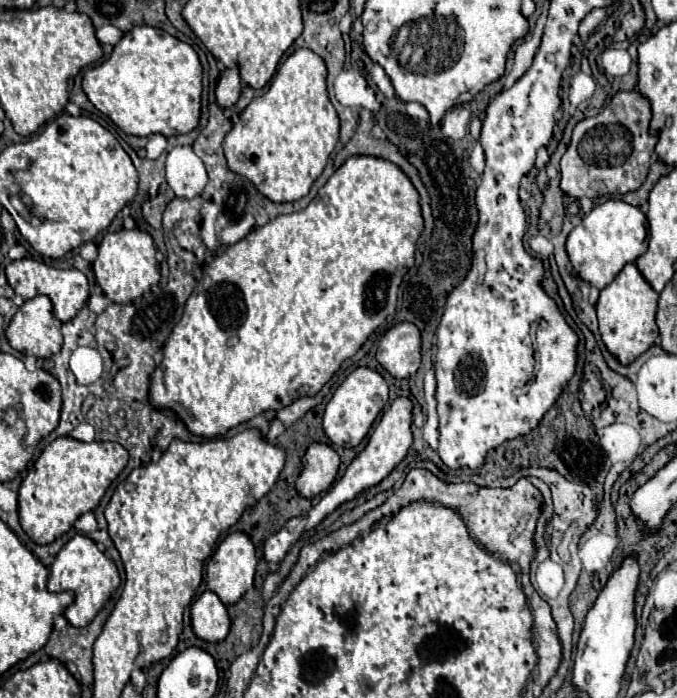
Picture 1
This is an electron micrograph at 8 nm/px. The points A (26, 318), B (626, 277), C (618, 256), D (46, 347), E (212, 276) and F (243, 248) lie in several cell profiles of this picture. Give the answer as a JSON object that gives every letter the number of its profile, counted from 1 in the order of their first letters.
{"A":1,"B":2,"C":3,"D":1,"E":4,"F":4}

